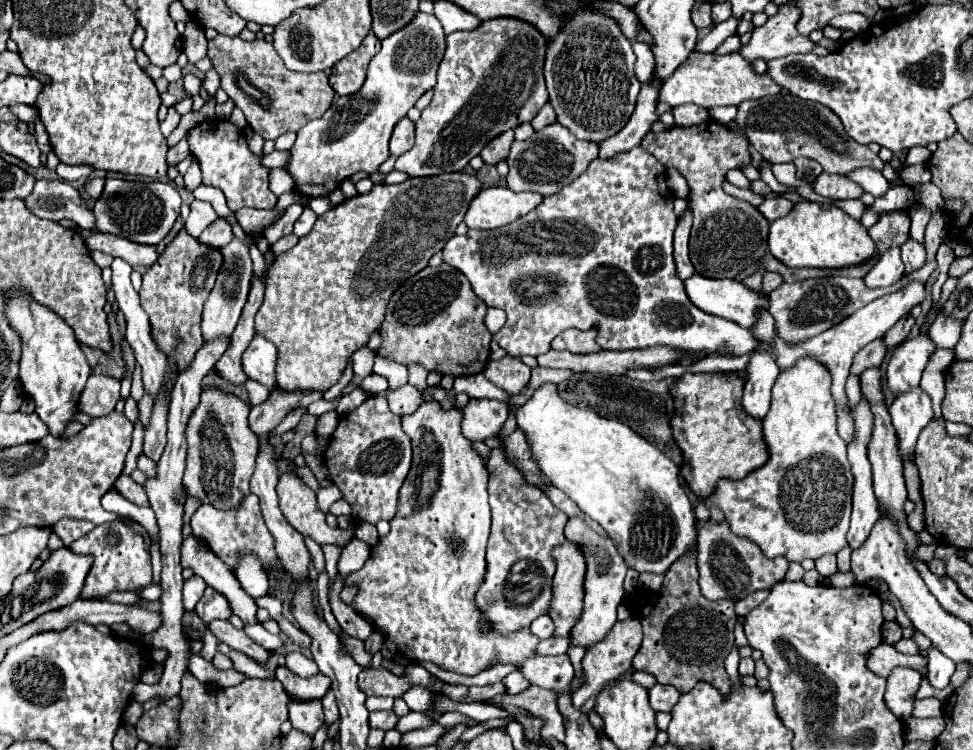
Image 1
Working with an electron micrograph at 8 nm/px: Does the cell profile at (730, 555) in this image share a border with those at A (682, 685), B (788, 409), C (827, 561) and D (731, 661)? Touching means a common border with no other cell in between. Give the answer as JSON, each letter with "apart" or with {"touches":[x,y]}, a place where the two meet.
{"A":{"touches":[699,585]},"B":{"touches":[755,543]},"C":"apart","D":"apart"}

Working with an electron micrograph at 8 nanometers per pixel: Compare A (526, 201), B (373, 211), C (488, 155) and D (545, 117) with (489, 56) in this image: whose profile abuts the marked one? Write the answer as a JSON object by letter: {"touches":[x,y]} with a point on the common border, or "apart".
{"A":"apart","B":{"touches":[436,175]},"C":{"touches":[494,138]},"D":{"touches":[538,111]}}

